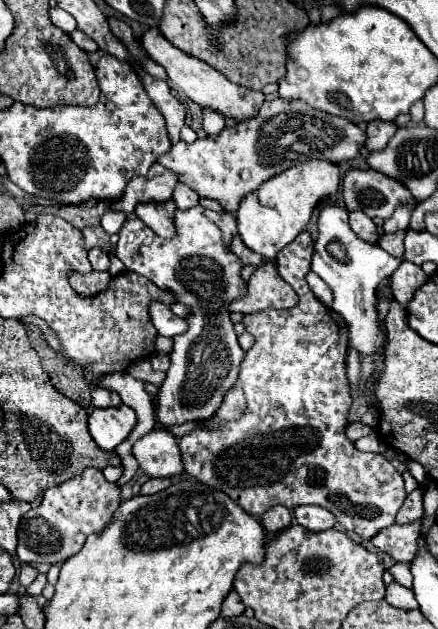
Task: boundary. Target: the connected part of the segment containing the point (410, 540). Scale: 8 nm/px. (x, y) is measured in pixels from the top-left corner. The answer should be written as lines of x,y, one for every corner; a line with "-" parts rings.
412,522
406,526
392,524
384,528
380,534
376,534
372,538
372,544
378,550
388,552
398,562
412,562
418,548
416,544
418,536
420,536
420,522

